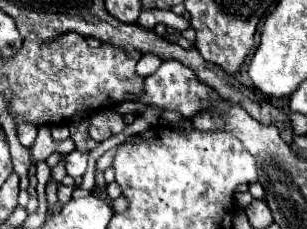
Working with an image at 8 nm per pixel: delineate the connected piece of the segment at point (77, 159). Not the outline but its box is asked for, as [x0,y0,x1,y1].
[67,150,89,178]

